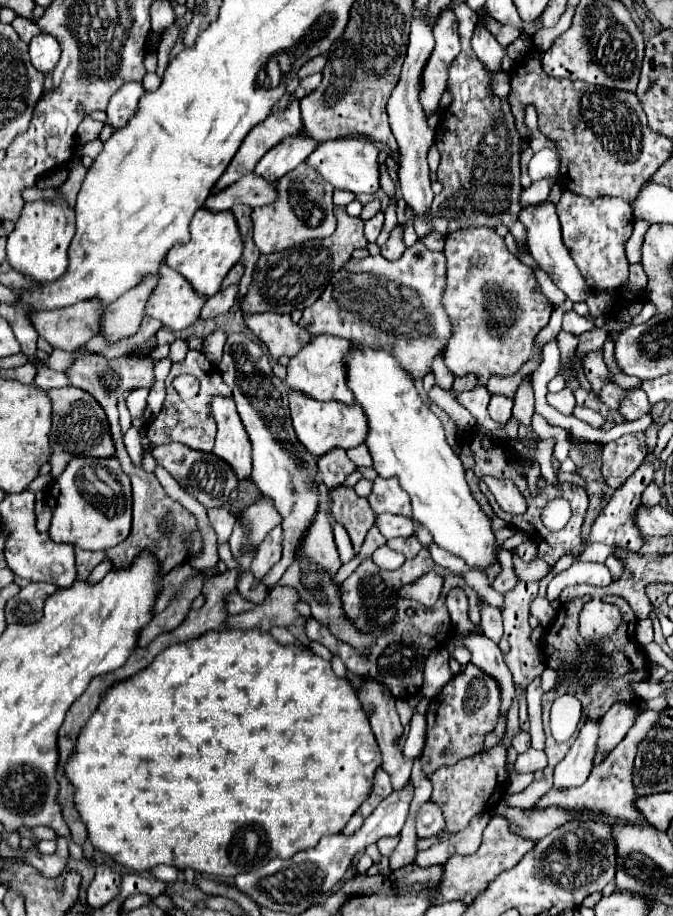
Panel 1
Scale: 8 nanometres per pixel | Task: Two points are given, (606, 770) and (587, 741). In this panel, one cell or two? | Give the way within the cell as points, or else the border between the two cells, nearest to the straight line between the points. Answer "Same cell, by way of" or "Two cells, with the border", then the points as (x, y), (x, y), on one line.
Two cells, with the border (554, 786), (559, 789), (568, 789), (569, 787), (583, 785), (594, 765)

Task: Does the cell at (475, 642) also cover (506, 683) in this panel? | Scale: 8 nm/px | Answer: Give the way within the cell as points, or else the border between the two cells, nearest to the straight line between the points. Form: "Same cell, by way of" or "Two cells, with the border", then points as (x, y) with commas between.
Same cell, by way of (498, 671)

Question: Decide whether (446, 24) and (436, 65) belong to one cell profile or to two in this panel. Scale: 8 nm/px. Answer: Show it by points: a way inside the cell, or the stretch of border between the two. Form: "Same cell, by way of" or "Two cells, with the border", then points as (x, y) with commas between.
Same cell, by way of (436, 62)

